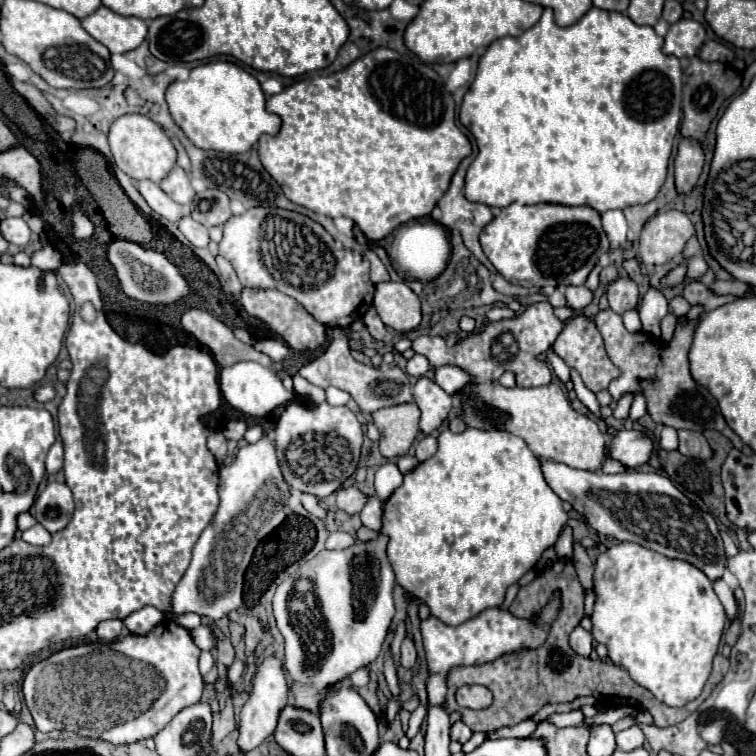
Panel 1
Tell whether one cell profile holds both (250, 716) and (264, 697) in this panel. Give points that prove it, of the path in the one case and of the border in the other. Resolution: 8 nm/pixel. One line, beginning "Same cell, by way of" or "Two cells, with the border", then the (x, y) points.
Same cell, by way of (249, 713)

